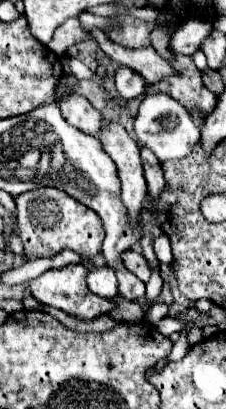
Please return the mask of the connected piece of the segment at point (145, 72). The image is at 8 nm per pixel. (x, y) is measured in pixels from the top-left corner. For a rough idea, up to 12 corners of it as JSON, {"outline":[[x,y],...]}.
{"outline":[[91,31],[105,55],[157,83],[177,75],[175,67],[153,47],[127,49],[109,41],[101,31]]}

